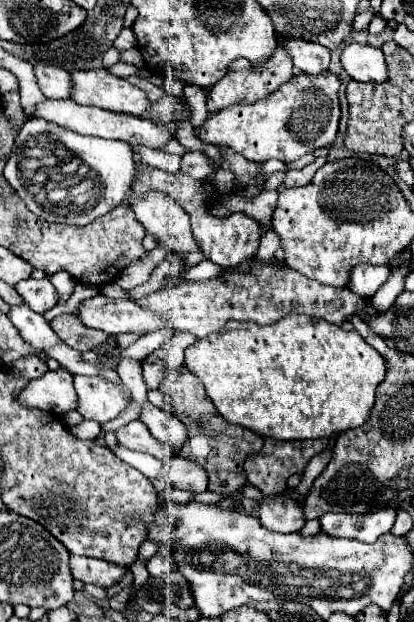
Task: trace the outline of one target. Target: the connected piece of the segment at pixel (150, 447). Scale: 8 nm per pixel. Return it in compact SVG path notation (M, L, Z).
M130 421L128 425L120 427L120 429L116 431L116 439L118 439L118 443L120 443L122 447L126 447L126 449L150 453L150 455L154 455L154 457L158 457L158 459L162 459L162 461L166 461L166 463L168 463L168 459L172 457L172 453L170 453L166 447L162 447L162 443L158 443L158 441L150 435L148 427L146 427L142 421Z

